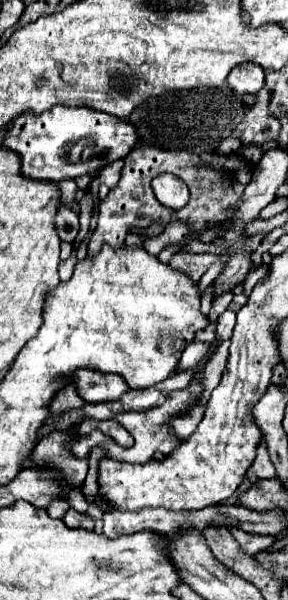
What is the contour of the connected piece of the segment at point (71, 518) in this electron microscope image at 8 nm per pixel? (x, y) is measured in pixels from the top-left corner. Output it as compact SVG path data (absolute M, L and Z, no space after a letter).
M69 508L61 520L63 520L63 522L69 526L69 528L79 528L79 522L81 522L81 520L85 520L85 518L87 518L85 514L79 514L77 510Z

